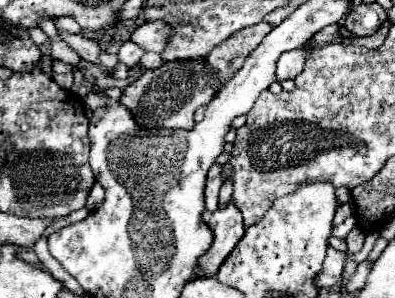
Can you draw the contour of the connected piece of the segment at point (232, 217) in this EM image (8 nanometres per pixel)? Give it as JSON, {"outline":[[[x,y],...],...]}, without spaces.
{"outline":[[[234,205],[218,207],[218,211],[202,213],[204,223],[212,229],[214,241],[206,255],[198,259],[198,271],[202,271],[204,277],[212,277],[218,273],[224,259],[232,253],[232,249],[238,245],[238,241],[244,235],[244,223],[242,215]]]}

